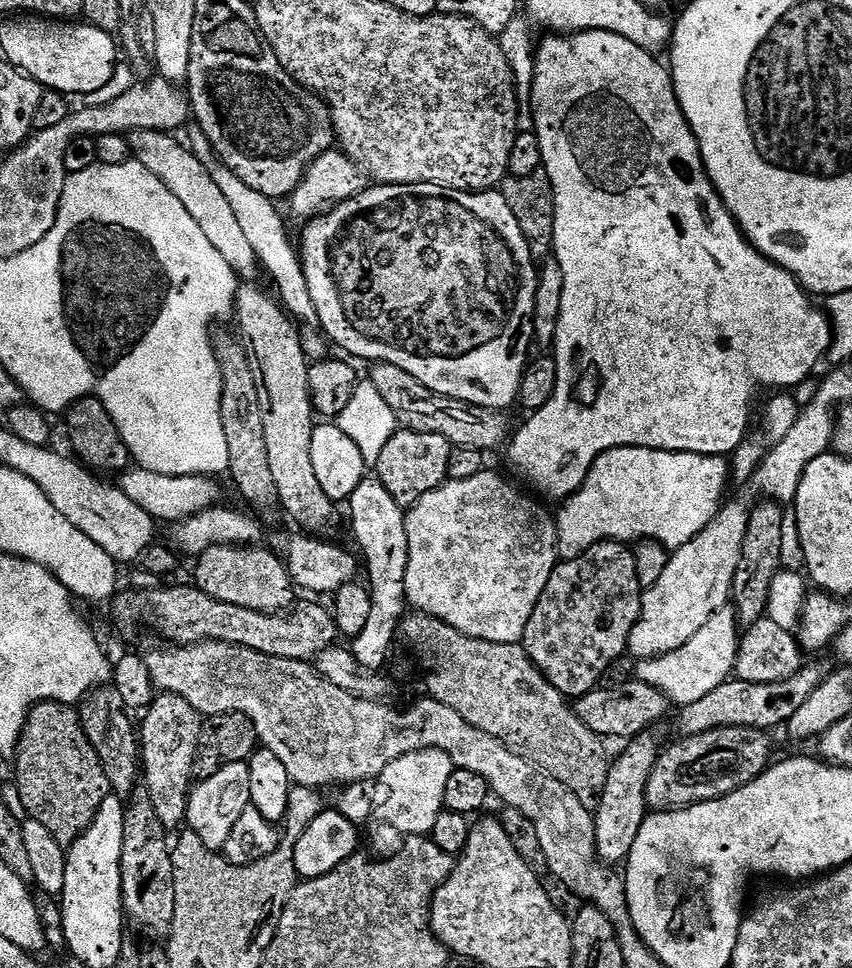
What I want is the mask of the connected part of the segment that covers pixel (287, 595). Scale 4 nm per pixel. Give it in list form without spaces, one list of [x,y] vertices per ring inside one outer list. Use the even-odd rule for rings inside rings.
[[[219,544],[206,550],[195,561],[195,587],[210,594],[210,598],[218,602],[246,606],[246,610],[280,614],[291,609],[292,599],[298,595],[298,592],[286,565],[279,555],[274,556],[260,547]]]

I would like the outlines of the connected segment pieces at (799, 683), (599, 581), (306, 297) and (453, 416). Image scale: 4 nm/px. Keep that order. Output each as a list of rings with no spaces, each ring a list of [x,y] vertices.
[[[808,664],[801,666],[793,676],[782,682],[755,684],[729,678],[718,690],[710,690],[706,698],[698,702],[690,702],[679,709],[681,737],[697,736],[715,728],[763,728],[773,730],[787,725],[799,708],[806,703],[806,698],[814,694],[824,681],[829,679],[830,672],[824,664]]]
[[[615,540],[590,546],[590,550],[578,558],[557,563],[550,574],[550,582],[546,582],[546,590],[542,590],[534,606],[534,614],[530,614],[530,622],[526,622],[522,647],[536,669],[552,685],[566,690],[569,697],[584,696],[587,692],[593,692],[603,681],[600,679],[604,671],[620,655],[628,652],[628,639],[640,617],[641,599],[635,551],[627,543]]]
[[[220,170],[215,173],[218,182],[218,190],[226,194],[226,202],[230,202],[230,210],[234,210],[234,218],[238,218],[238,226],[246,233],[246,238],[250,238],[250,246],[254,246],[254,254],[259,267],[268,271],[270,279],[276,283],[275,291],[285,312],[293,321],[301,325],[319,325],[320,319],[314,310],[314,298],[310,298],[310,290],[306,286],[304,268],[300,264],[300,257],[297,251],[288,242],[288,236],[284,230],[284,222],[280,218],[277,205],[269,200],[267,196],[258,194],[258,190],[250,190],[246,182],[242,182],[230,171]]]
[[[376,364],[373,367],[370,383],[378,394],[382,394],[382,402],[390,406],[396,415],[396,423],[401,429],[422,434],[442,434],[453,448],[473,448],[479,452],[491,453],[491,448],[505,447],[509,439],[508,420],[503,411],[491,408],[473,408],[449,396],[437,396],[426,386],[418,382],[406,370],[398,370],[398,366]]]

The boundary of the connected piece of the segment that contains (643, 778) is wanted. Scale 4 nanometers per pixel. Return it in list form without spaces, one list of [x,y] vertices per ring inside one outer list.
[[[651,731],[641,736],[633,736],[623,745],[624,753],[613,759],[609,766],[609,781],[640,780],[640,784],[628,784],[624,792],[620,788],[608,786],[600,797],[599,807],[594,812],[596,822],[596,854],[609,866],[619,865],[627,861],[630,850],[634,846],[634,838],[638,838],[638,830],[642,830],[642,822],[648,808],[648,783],[652,768],[656,764],[658,747]]]

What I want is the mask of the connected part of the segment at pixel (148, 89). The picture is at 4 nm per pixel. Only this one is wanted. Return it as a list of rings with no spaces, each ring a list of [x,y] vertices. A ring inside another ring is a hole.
[[[156,76],[149,84],[133,85],[130,91],[122,94],[114,102],[104,104],[102,107],[81,107],[75,111],[75,119],[80,121],[83,133],[93,133],[94,126],[98,126],[97,133],[121,134],[137,132],[138,130],[154,130],[155,132],[176,132],[190,118],[190,105],[187,99],[173,89],[173,83],[163,77]]]

